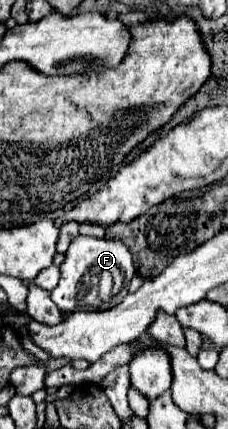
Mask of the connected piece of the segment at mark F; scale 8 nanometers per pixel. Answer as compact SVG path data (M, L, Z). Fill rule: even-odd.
M76 236L76 240L68 246L68 252L64 254L60 272L62 272L60 282L52 290L52 300L60 310L76 312L76 310L108 310L116 306L128 294L128 286L136 270L132 264L132 256L122 242L92 236ZM84 274L90 274L90 288L86 288L82 282Z

